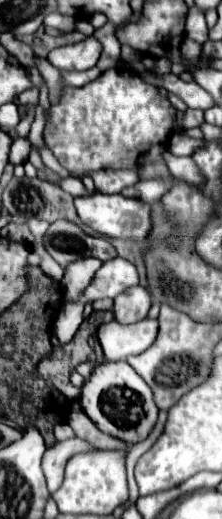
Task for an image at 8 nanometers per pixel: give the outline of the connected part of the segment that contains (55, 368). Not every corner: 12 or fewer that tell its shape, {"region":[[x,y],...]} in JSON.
{"region":[[100,317],[84,319],[68,345],[38,363],[38,375],[68,399],[80,391],[70,375],[80,363],[104,363]]}

